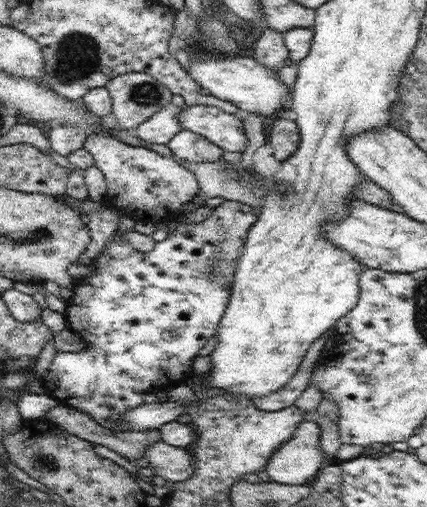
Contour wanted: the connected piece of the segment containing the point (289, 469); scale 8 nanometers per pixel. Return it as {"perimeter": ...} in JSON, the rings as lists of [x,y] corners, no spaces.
{"perimeter":[[[300,422],[292,440],[284,442],[266,462],[264,472],[278,484],[306,486],[324,466],[320,428],[314,422]]]}

